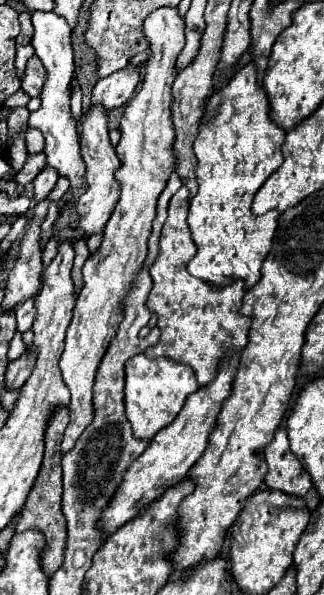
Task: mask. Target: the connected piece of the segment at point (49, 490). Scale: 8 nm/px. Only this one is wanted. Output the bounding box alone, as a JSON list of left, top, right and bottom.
[16,408,68,576]

